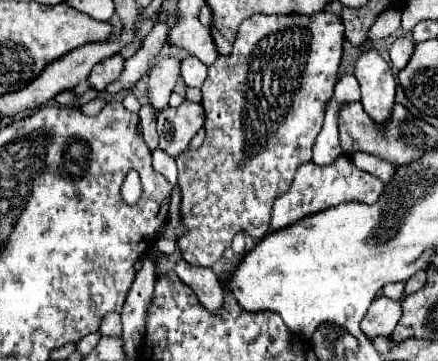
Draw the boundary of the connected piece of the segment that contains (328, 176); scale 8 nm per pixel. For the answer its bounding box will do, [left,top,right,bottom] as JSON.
[270,156,384,232]

